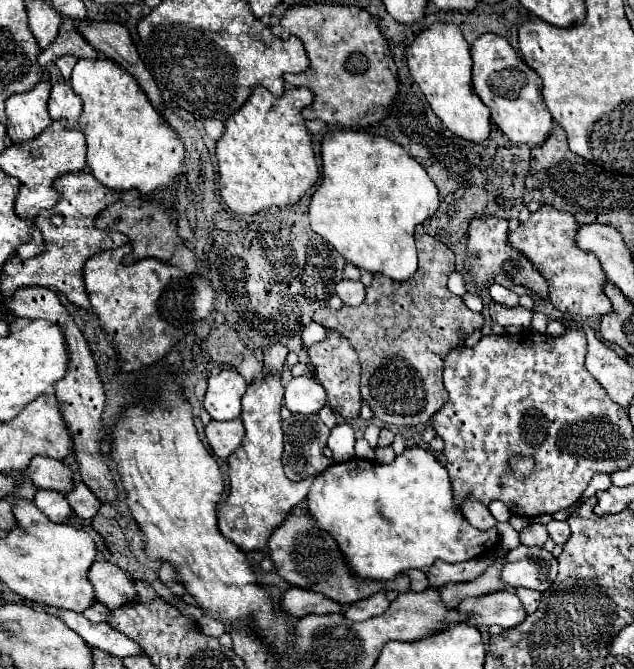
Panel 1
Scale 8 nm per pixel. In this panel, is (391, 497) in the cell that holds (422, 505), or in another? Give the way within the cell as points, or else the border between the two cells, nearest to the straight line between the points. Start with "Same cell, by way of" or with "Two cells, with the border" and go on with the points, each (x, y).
Same cell, by way of (407, 507)

